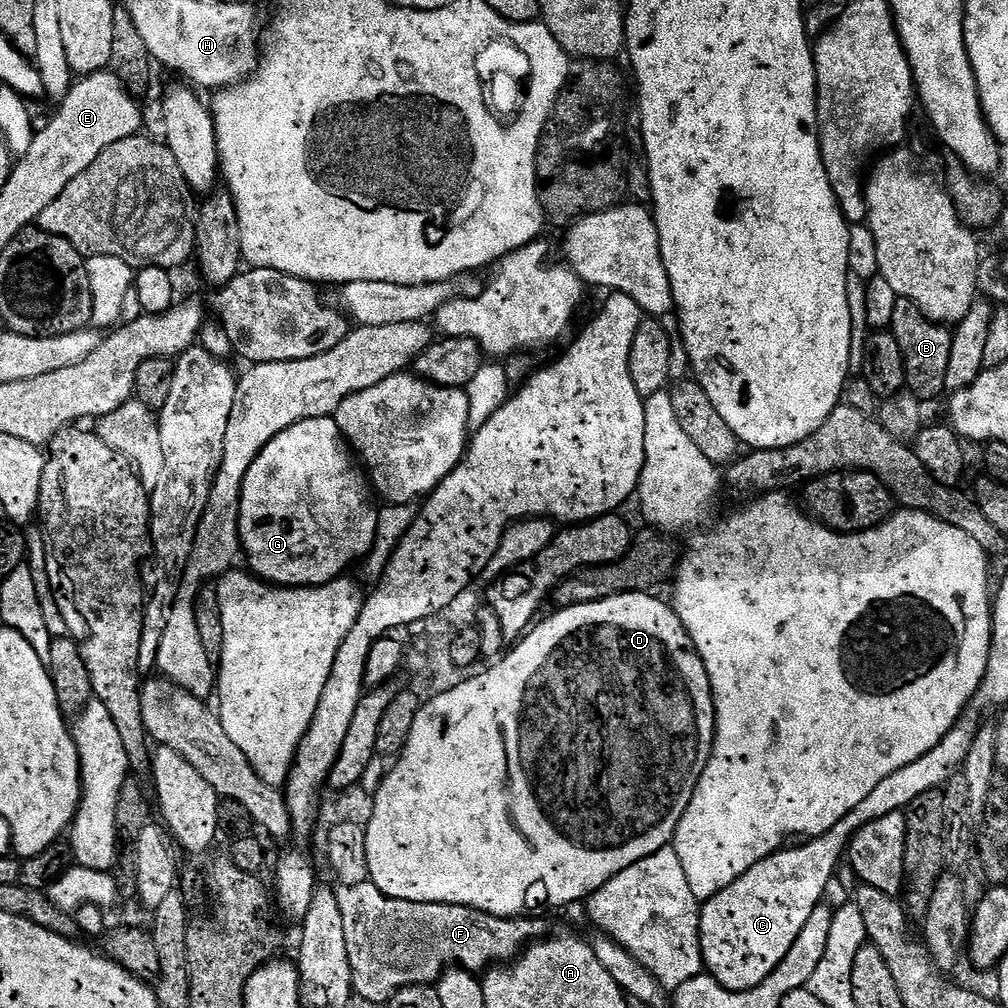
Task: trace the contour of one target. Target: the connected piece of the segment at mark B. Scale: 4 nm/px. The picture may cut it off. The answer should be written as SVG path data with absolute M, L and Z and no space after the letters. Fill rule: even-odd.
M897 299L894 306L894 318L892 319L892 327L890 333L897 340L898 347L902 352L902 362L904 363L904 382L907 391L919 398L921 402L928 400L936 400L940 395L946 392L946 369L950 362L950 346L952 345L952 332L943 324L936 324L930 318L926 318L922 314L922 310L918 310L918 306L914 306L914 302L909 300Z

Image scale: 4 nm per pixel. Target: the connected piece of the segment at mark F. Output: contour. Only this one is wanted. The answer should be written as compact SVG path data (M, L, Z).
M371 882L341 887L336 892L338 910L342 910L342 930L346 930L346 954L350 958L352 971L352 990L368 1004L387 1005L400 988L415 984L435 985L449 966L464 969L473 974L511 962L529 944L545 939L550 929L544 918L529 918L527 915L502 918L474 910L470 906L435 904L434 902L406 902L390 898L378 890Z

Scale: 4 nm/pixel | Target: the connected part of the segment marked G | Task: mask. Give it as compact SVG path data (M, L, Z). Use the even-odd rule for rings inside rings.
M319 416L318 418L310 418L309 420L298 422L286 430L282 430L282 434L275 436L262 449L258 454L258 458L254 458L250 470L246 470L246 478L242 482L242 494L240 495L240 546L243 559L248 559L249 566L247 565L247 567L250 569L251 575L273 586L316 588L320 584L330 583L331 580L341 579L347 573L344 571L355 560L356 563L363 561L364 557L368 555L368 552L374 546L380 513L377 501L374 499L373 489L370 487L365 473L358 467L358 464L358 469L356 469L355 463L357 464L357 461L350 455L350 449L344 437L340 435L340 428L332 416Z

